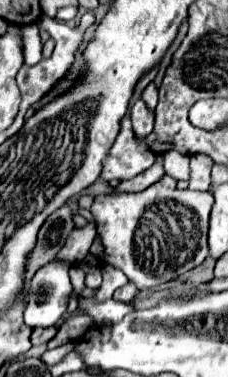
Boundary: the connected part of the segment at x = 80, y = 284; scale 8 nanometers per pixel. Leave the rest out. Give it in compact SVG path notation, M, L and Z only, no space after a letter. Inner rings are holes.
M72 266L69 271L69 275L74 288L74 293L79 296L81 291L86 287L84 283L85 272L83 272L83 270L81 270L78 266Z

